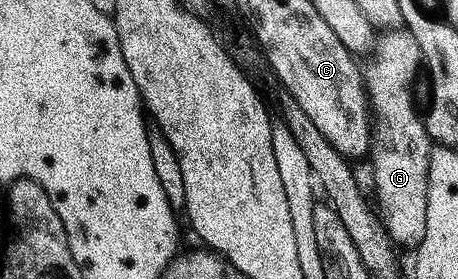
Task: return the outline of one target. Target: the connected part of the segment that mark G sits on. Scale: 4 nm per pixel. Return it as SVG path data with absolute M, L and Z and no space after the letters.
M405 28L388 30L377 35L369 58L370 63L364 66L364 81L372 115L368 159L374 169L373 197L395 247L417 248L428 224L428 164L432 149L430 133L420 110L418 114L414 107L414 94L410 91L414 77L424 66L420 44Z

